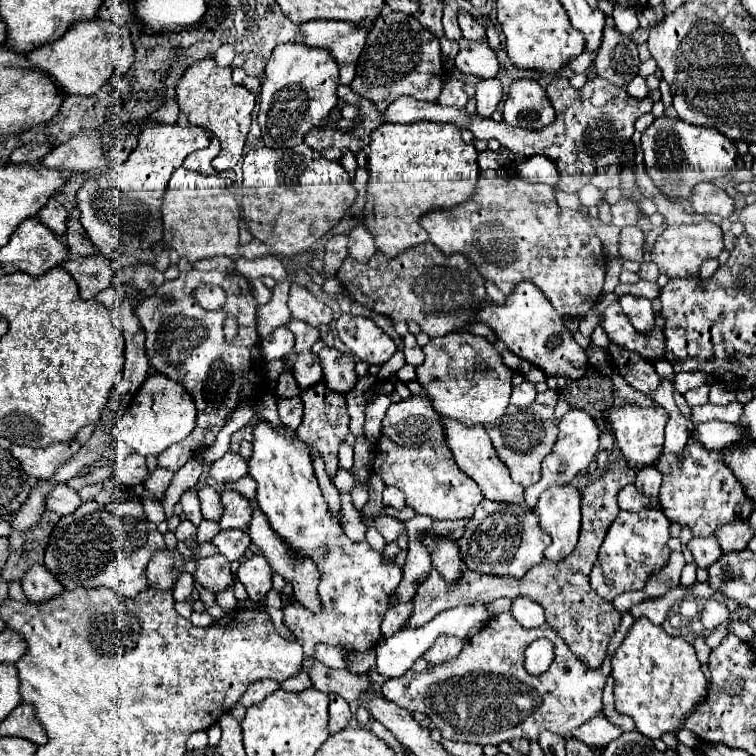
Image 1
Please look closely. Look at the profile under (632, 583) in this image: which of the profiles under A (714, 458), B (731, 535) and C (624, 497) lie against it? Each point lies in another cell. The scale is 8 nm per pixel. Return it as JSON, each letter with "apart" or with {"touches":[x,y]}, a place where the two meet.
{"A":{"touches":[664,513]},"B":"apart","C":{"touches":[639,510]}}

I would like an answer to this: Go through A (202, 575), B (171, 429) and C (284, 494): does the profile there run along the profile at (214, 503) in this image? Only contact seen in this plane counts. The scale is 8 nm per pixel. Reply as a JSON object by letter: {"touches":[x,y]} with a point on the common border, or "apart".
{"A":"apart","B":"apart","C":"apart"}

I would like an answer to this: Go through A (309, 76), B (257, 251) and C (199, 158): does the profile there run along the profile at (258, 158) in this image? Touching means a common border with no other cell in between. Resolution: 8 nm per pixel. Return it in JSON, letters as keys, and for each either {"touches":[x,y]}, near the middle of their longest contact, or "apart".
{"A":{"touches":[282,148]},"B":{"touches":[262,241]},"C":"apart"}

